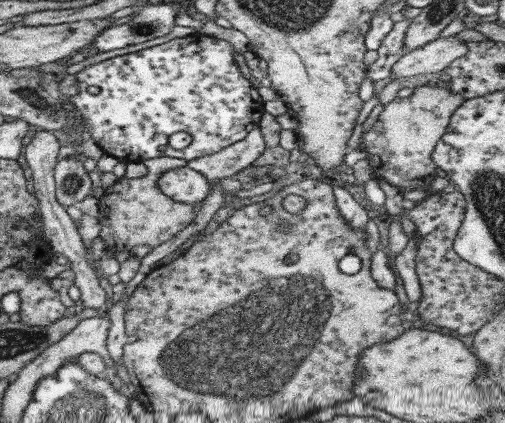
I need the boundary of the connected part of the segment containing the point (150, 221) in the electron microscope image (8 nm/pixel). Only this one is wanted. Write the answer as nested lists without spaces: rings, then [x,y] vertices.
[[[161,156],[143,160],[147,172],[137,178],[118,178],[114,185],[105,189],[98,199],[101,228],[98,236],[105,243],[106,252],[129,252],[131,247],[157,247],[171,240],[179,231],[191,228],[196,211],[193,204],[184,204],[166,197],[159,189],[157,179],[163,171],[187,166],[184,159]]]

